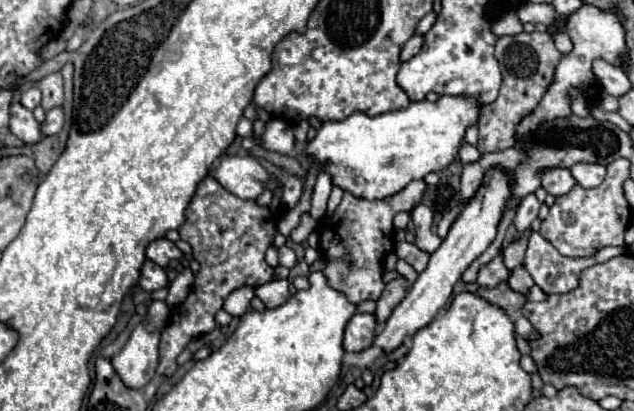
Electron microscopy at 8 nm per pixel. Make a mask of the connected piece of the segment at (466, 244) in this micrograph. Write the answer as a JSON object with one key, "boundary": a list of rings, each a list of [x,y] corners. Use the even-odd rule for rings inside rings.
{"boundary":[[[492,167],[486,171],[482,185],[470,197],[468,205],[464,205],[462,213],[452,223],[446,239],[430,255],[428,267],[420,273],[416,283],[408,289],[408,295],[402,299],[402,303],[394,309],[390,319],[378,331],[374,343],[382,347],[384,353],[390,353],[392,349],[396,349],[404,341],[406,335],[414,335],[418,329],[426,327],[436,317],[436,313],[446,305],[448,297],[452,295],[452,289],[456,281],[462,277],[462,273],[492,243],[492,239],[496,237],[500,217],[504,215],[504,205],[508,205],[508,173],[512,171],[506,171],[500,167]]]}

